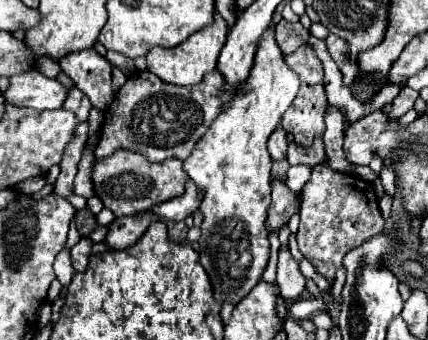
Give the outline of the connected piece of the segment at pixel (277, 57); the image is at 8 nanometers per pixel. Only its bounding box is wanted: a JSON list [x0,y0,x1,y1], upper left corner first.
[183,29,299,305]

